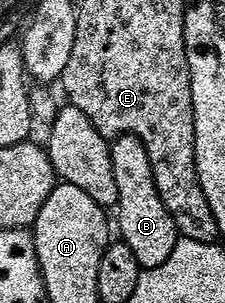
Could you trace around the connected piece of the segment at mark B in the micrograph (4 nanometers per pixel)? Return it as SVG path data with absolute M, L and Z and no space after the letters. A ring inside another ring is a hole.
M119 135L109 144L111 153L111 173L115 173L115 189L117 202L115 227L121 230L120 242L126 243L142 269L158 267L171 257L178 241L177 226L167 213L167 205L159 197L155 189L155 177L151 173L151 161L147 157L147 149L143 141L134 135Z

